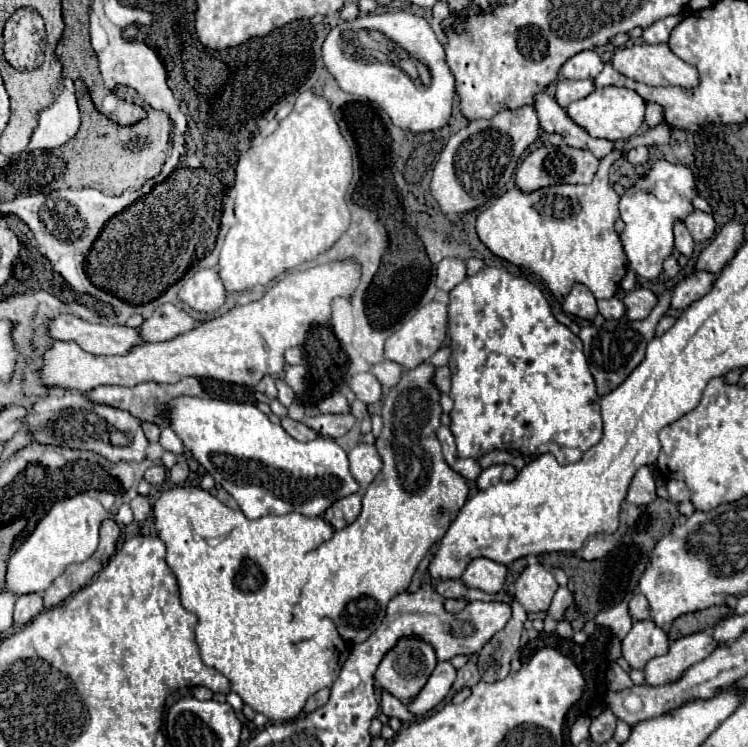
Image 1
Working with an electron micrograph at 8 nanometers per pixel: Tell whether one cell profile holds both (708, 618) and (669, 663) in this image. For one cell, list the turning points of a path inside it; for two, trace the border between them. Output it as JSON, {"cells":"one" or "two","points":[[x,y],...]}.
{"cells":"two","points":[[670,642],[678,640],[678,638],[683,638],[684,636],[689,636],[690,634],[695,634],[696,632],[704,631],[711,633]]}

